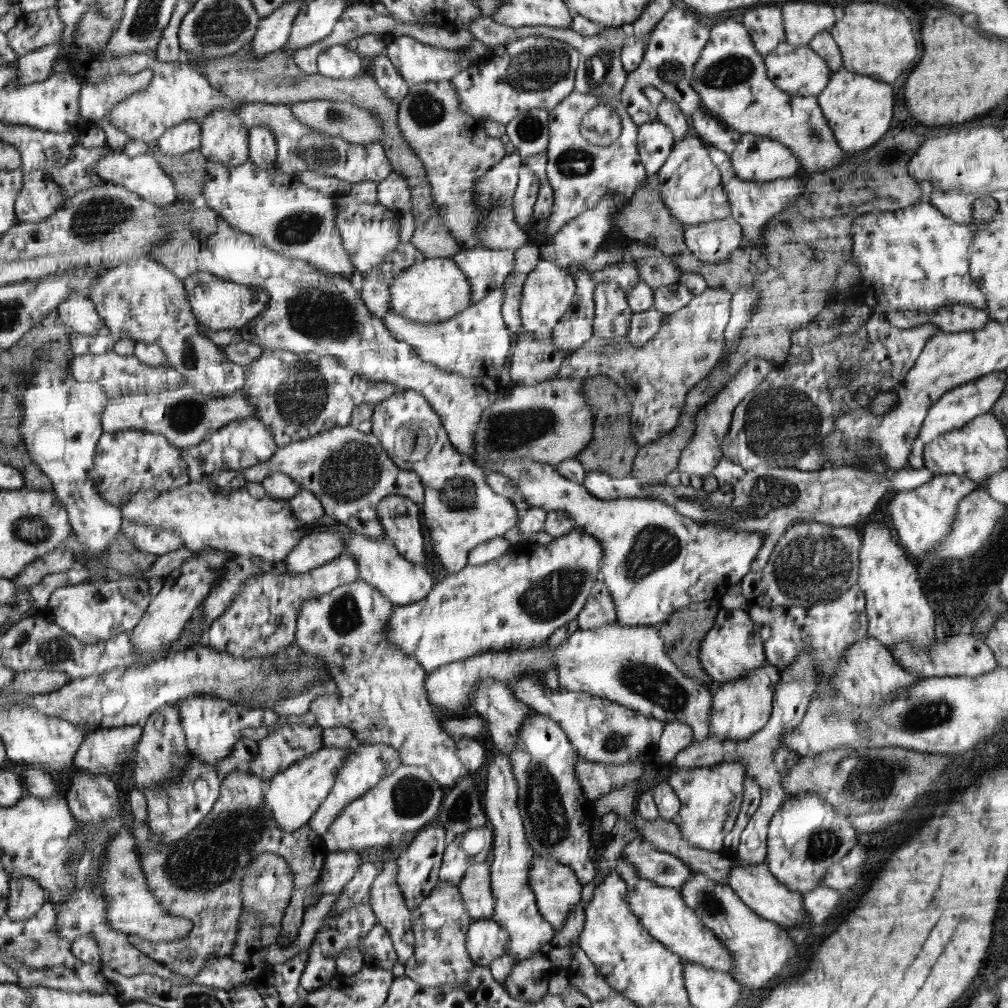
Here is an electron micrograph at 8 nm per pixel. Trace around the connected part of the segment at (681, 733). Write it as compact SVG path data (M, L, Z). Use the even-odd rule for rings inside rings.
M680 721L667 723L656 753L665 764L671 764L678 752L685 749L692 741L693 728L689 724Z

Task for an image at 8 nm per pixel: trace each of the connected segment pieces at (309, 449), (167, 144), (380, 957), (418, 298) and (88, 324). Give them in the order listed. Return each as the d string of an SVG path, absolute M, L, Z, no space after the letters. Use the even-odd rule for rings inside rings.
M357 426L335 427L321 435L278 447L274 456L266 462L235 472L229 468L219 468L208 481L214 481L227 489L229 482L238 474L250 482L262 483L272 473L282 473L298 481L303 490L315 493L323 504L326 516L340 524L369 536L381 538L385 528L379 518L380 500L391 494L399 494L412 501L424 502L426 487L422 488L422 477L410 469L402 469L391 459L391 455L380 444L378 437L359 432Z
M184 122L169 128L159 139L159 152L163 156L178 156L196 150L201 143L201 125L197 122Z
M379 923L361 940L358 947L362 951L364 964L368 967L390 971L397 962L397 952L392 939Z
M431 258L403 268L389 284L389 310L416 322L451 319L471 305L471 284L453 258Z
M73 290L67 300L57 306L61 321L76 334L100 334L101 330L108 328L98 314L95 304L89 297Z

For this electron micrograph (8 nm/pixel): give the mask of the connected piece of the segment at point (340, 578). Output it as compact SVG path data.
M346 552L308 573L291 575L276 570L266 571L245 582L227 611L209 626L205 644L216 651L226 651L244 659L273 656L294 642L295 620L304 599L320 597L359 579L359 564L354 555Z

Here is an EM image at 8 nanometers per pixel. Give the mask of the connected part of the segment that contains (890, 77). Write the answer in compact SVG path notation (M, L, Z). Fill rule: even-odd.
M850 4L844 8L844 18L838 20L830 34L837 42L843 58L843 68L873 79L891 83L912 66L918 56L918 42L908 18L886 4Z

